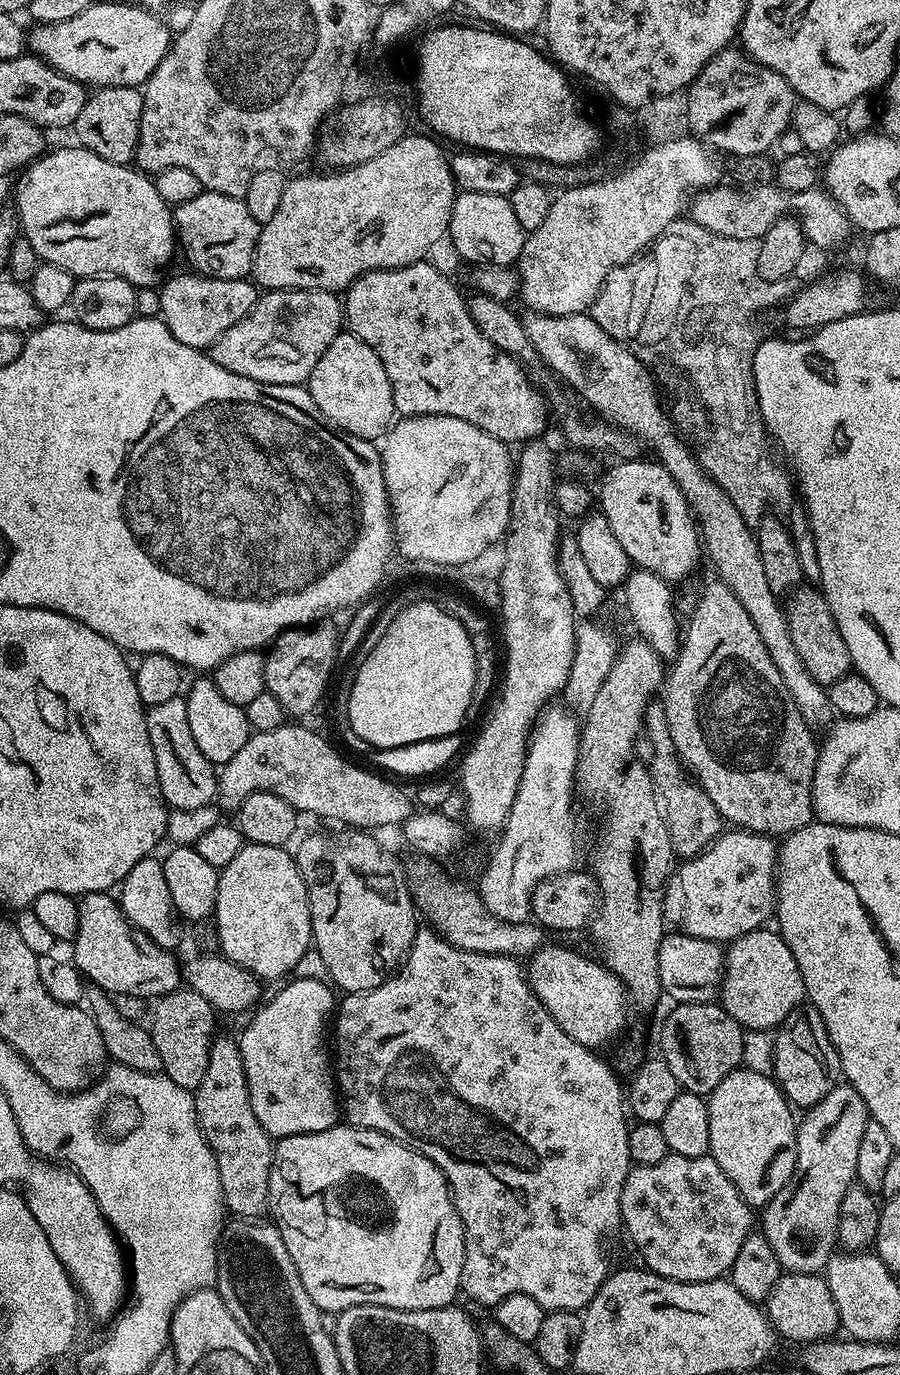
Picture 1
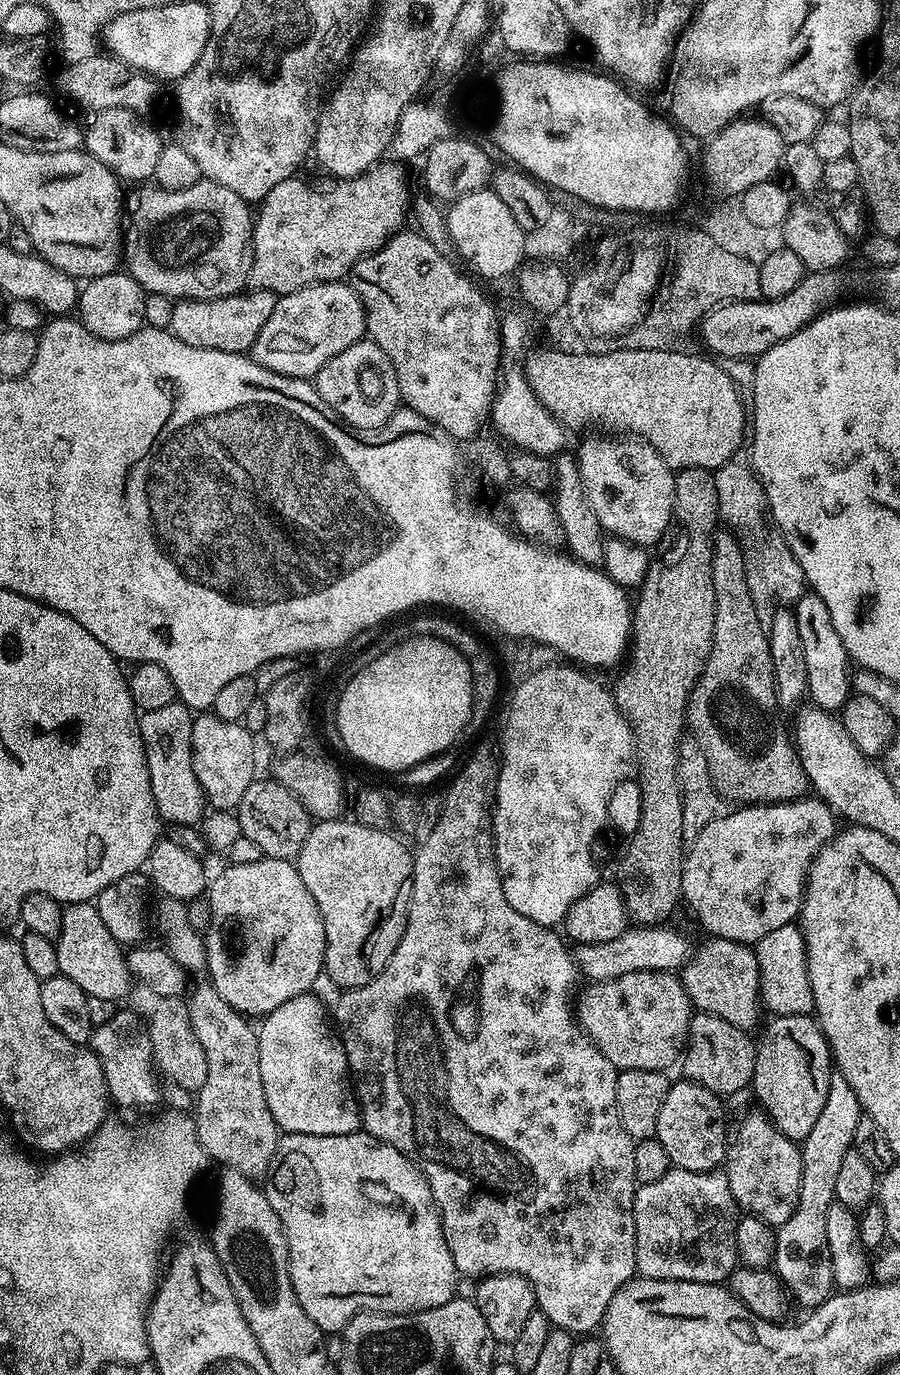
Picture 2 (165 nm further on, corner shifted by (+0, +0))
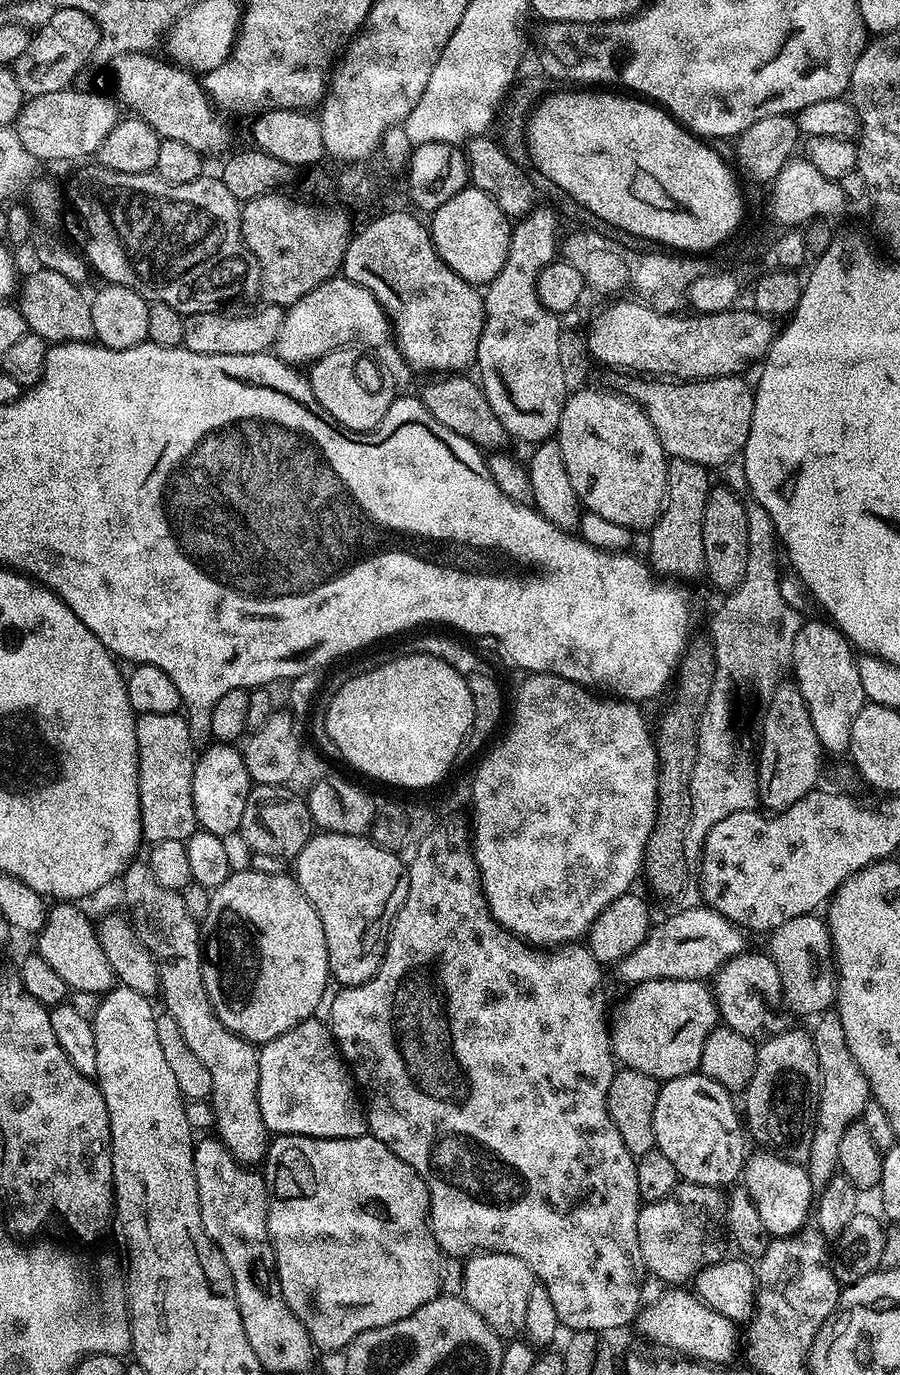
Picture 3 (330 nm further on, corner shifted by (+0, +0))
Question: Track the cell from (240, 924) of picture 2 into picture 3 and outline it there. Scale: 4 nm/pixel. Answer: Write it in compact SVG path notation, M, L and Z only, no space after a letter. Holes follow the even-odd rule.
M232 872L222 885L211 889L210 906L206 910L206 918L202 922L202 978L206 986L206 994L210 998L210 1006L214 1014L223 1024L231 1030L235 1036L240 1036L250 1044L263 1046L286 1034L294 1026L298 1026L304 1020L313 1019L324 1000L324 991L330 985L330 973L328 970L328 951L326 950L326 934L322 930L322 922L318 918L318 910L306 898L304 891L295 879L288 874L262 874L261 872Z

